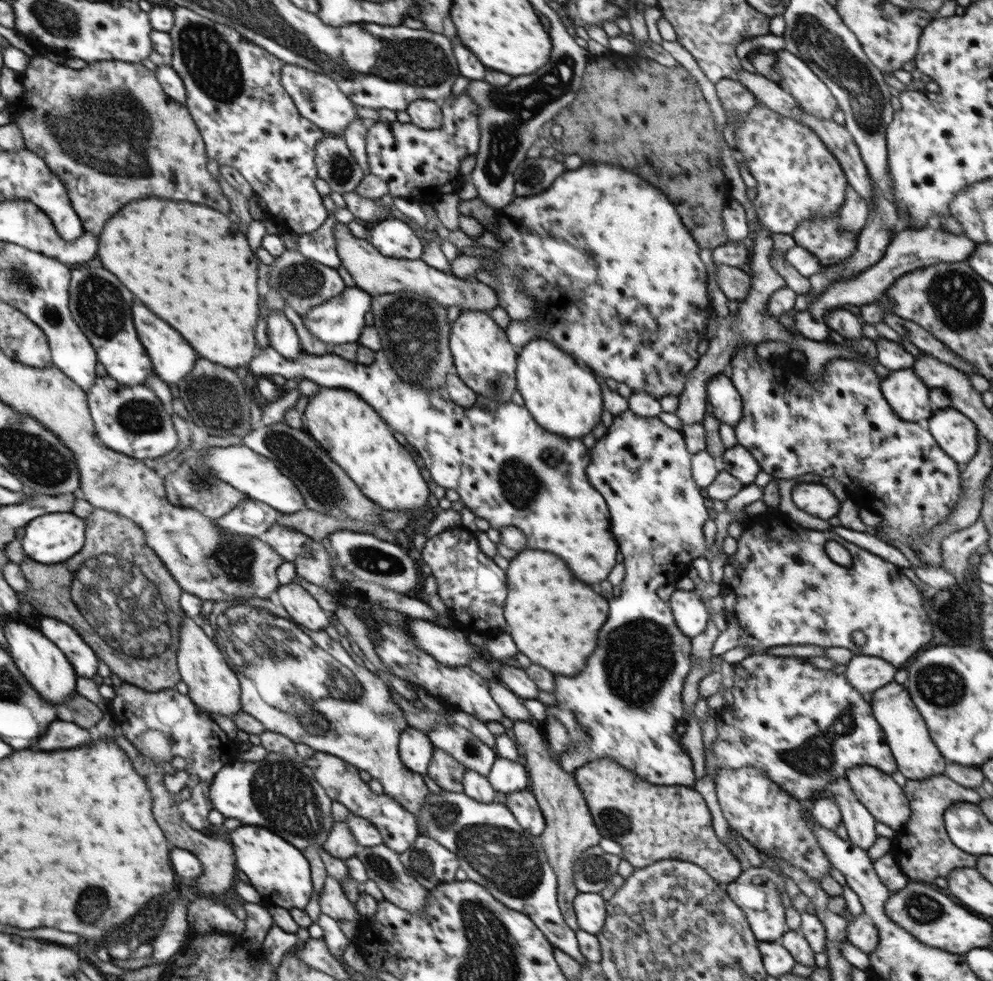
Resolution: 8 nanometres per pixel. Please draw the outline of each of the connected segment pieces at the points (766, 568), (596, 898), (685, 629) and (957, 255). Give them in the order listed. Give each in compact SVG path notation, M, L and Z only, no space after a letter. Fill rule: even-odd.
M778 511L778 526L774 526L774 544L776 548L780 546L782 550L778 552L772 552L768 546L766 546L766 538L768 538L768 522L764 518L760 520L754 520L748 524L748 528L744 530L741 534L740 539L738 539L738 550L735 553L728 555L727 561L724 565L724 576L721 581L722 585L722 598L721 601L724 604L725 611L724 615L726 617L727 628L724 632L716 638L714 642L714 648L712 648L712 655L718 656L725 654L728 650L734 648L742 648L750 651L750 655L766 654L767 650L778 646L796 646L796 645L816 645L822 647L822 649L828 649L831 647L840 647L850 650L853 655L863 655L863 656L874 656L883 659L890 664L893 664L897 669L902 668L904 662L912 658L914 654L918 653L919 650L924 649L928 644L932 644L932 624L930 624L930 617L928 616L926 610L927 600L923 597L927 591L923 591L918 587L912 580L908 579L904 573L902 573L902 568L888 562L880 556L868 552L865 548L860 548L847 540L844 540L841 536L834 534L832 531L818 531L802 527L795 521L792 521L787 515L784 515L781 511ZM828 540L835 540L838 544L842 544L844 548L847 548L852 556L852 563L849 566L842 566L832 561L826 551L824 550L824 545ZM860 631L866 636L866 644L862 647L856 646L853 642L852 633Z
M581 893L574 899L574 910L580 930L598 934L605 925L606 901L600 893Z
M676 588L668 605L682 634L694 638L704 633L711 617L706 611L707 603L701 599L696 590L685 591Z
M937 225L926 226L922 229L899 229L893 235L892 242L887 246L885 255L871 268L865 269L858 277L850 281L830 285L812 304L808 310L792 312L797 334L815 340L819 343L831 342L829 326L823 319L829 310L844 308L846 305L870 304L881 298L887 289L901 275L912 272L920 267L926 267L938 262L966 262L969 254L975 249L976 243L966 235L946 233Z

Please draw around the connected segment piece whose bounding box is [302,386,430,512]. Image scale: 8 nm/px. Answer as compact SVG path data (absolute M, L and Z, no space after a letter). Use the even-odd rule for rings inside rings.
M320 386L302 418L304 430L315 438L330 458L358 485L364 496L384 510L425 510L430 488L412 456L395 439L395 432L361 396L347 388Z

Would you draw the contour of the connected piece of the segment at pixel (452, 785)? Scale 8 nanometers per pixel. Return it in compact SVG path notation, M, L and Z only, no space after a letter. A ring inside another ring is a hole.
M433 746L432 762L426 773L444 791L463 792L463 776L466 768L439 748Z

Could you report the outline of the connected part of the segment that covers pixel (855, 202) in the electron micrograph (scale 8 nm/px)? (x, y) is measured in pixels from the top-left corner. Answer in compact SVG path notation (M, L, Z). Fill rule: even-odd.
M847 186L844 205L839 209L839 230L860 234L868 218L868 205L864 199L850 186Z

